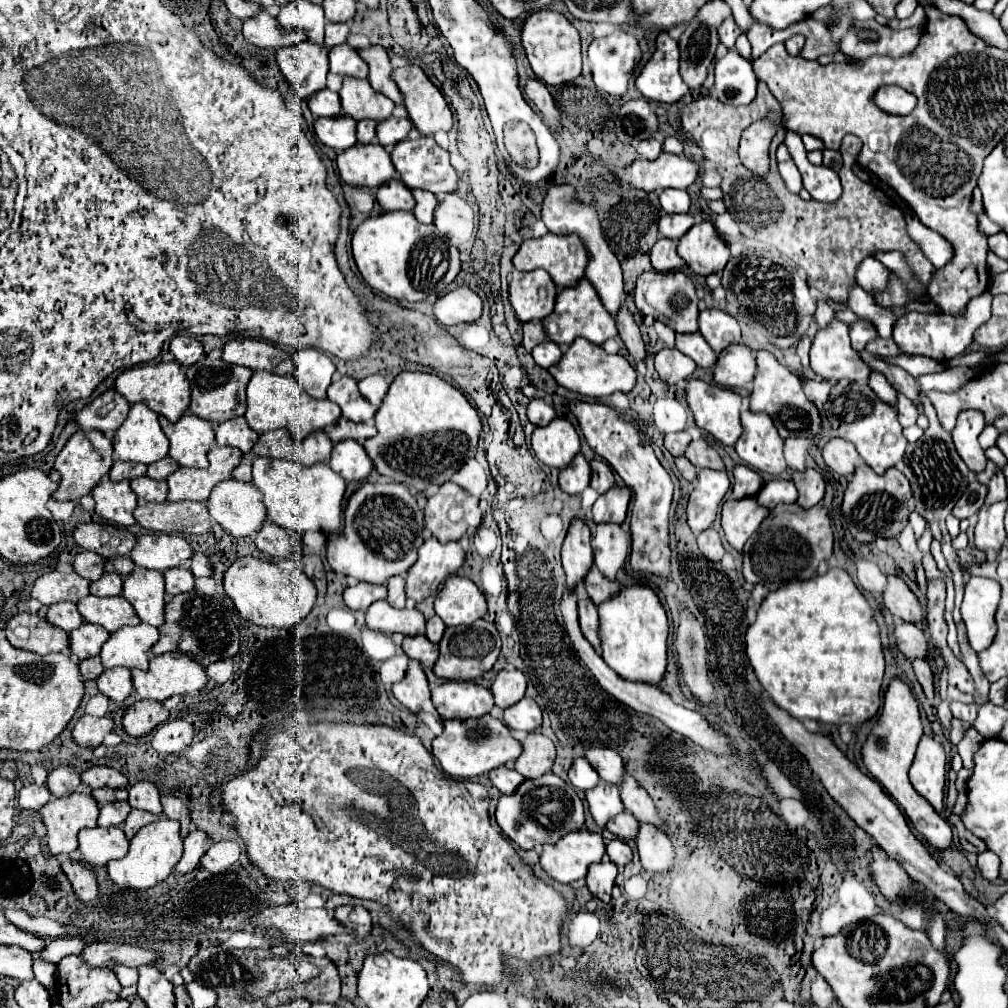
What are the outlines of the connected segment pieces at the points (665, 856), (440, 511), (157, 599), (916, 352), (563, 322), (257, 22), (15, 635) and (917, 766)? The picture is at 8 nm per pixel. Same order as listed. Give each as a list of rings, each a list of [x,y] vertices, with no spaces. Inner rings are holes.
[[[641,824],[637,836],[637,848],[645,870],[665,874],[673,868],[675,848],[671,840],[665,834],[661,834],[657,828],[651,828],[649,824]]]
[[[447,482],[425,506],[425,526],[439,542],[459,540],[469,528],[477,528],[483,520],[479,500],[463,492],[455,482]]]
[[[135,568],[123,582],[123,596],[131,602],[141,622],[155,628],[165,622],[165,580],[161,572]]]
[[[985,292],[983,296],[973,298],[963,316],[947,316],[947,314],[921,314],[921,312],[909,312],[907,316],[901,316],[893,330],[893,340],[901,348],[903,354],[909,356],[929,356],[939,362],[949,362],[955,356],[961,356],[965,348],[973,342],[975,330],[985,324],[991,318],[991,292]]]
[[[581,278],[577,286],[563,288],[557,294],[555,310],[543,320],[543,326],[545,326],[545,332],[547,332],[549,340],[553,340],[557,344],[567,344],[567,346],[579,336],[583,336],[583,338],[587,338],[587,340],[591,340],[595,344],[603,344],[605,340],[617,336],[615,318],[603,308],[603,304],[599,300],[599,294],[595,292],[593,284],[589,280],[585,280],[585,278]]]
[[[267,10],[243,22],[243,36],[247,42],[259,48],[275,48],[275,50],[307,40],[307,36],[299,30],[281,28],[281,24]]]
[[[21,612],[13,616],[7,622],[5,632],[7,632],[7,640],[15,648],[29,650],[39,656],[45,656],[49,652],[61,652],[69,646],[69,634],[65,630],[29,612]]]
[[[921,736],[915,762],[909,770],[913,788],[931,804],[937,812],[943,810],[945,798],[945,764],[947,756],[939,740],[931,736]]]

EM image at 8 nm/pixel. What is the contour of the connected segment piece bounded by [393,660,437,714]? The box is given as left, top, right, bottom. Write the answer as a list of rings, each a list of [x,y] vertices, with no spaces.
[[[409,660],[409,668],[407,668],[405,678],[401,682],[393,684],[393,696],[405,708],[409,708],[413,714],[419,714],[419,712],[435,714],[437,712],[435,706],[431,704],[431,698],[429,698],[427,676],[417,660]]]

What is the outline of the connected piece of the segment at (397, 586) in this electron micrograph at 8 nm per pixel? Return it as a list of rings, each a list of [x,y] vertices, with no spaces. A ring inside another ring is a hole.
[[[393,576],[389,582],[387,582],[387,588],[389,588],[389,596],[387,596],[387,602],[395,608],[405,608],[405,580],[403,576]]]

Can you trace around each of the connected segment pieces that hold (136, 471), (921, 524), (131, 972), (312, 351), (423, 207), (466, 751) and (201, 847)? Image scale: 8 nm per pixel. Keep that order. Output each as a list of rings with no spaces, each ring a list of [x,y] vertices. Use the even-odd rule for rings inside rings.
[[[117,460],[109,472],[109,478],[113,482],[117,480],[135,480],[135,478],[141,478],[147,474],[147,466],[143,464],[123,464],[121,460]]]
[[[913,510],[909,515],[909,524],[912,526],[917,540],[919,540],[925,531],[927,524],[926,520]]]
[[[111,964],[107,968],[117,974],[117,980],[121,982],[121,986],[137,984],[137,968],[129,968],[129,966],[123,966],[123,964]]]
[[[305,348],[295,352],[293,360],[295,378],[299,380],[301,388],[313,398],[325,398],[331,376],[335,372],[335,364],[329,360],[329,356],[317,348]]]
[[[413,190],[413,196],[415,196],[415,200],[417,200],[415,210],[413,210],[415,218],[417,218],[419,222],[423,222],[423,224],[431,224],[431,222],[433,222],[433,210],[435,210],[435,206],[437,206],[435,194],[425,192],[425,190]]]
[[[491,714],[479,718],[467,718],[467,720],[461,718],[445,720],[443,734],[433,740],[433,756],[439,760],[441,768],[449,776],[463,778],[463,780],[487,774],[493,768],[499,768],[507,762],[515,762],[519,754],[521,754],[519,740],[515,740],[511,730]]]
[[[191,830],[189,836],[185,838],[185,852],[183,858],[177,862],[175,870],[179,874],[187,874],[193,872],[201,860],[201,856],[211,848],[213,840],[203,832],[203,830]]]

